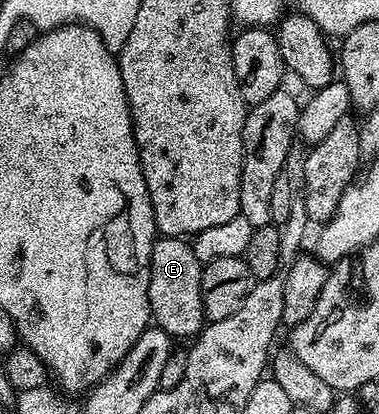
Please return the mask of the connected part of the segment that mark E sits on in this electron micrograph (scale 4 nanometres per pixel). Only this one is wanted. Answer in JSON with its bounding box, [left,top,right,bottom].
[148,237,206,339]

